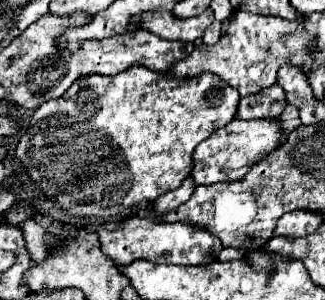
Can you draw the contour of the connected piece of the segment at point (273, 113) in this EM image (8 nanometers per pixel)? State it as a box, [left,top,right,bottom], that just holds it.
[237,84,287,120]

